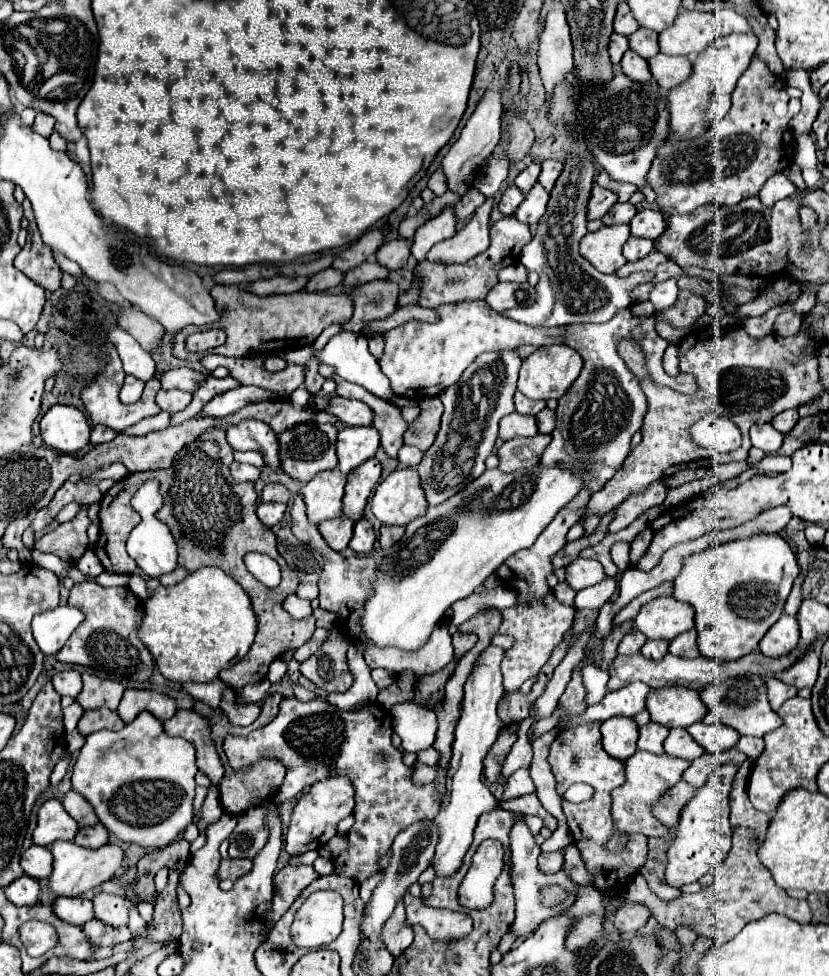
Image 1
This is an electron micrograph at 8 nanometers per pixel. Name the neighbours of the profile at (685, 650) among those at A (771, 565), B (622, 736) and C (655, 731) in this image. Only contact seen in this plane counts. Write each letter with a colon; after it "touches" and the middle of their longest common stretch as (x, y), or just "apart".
A: touches (696, 642)
B: apart
C: apart

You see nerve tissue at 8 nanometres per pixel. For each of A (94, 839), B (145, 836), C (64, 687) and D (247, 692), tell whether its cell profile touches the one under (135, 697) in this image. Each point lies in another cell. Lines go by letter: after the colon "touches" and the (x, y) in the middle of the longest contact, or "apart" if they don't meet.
A: apart
B: touches (149, 713)
C: apart
D: apart

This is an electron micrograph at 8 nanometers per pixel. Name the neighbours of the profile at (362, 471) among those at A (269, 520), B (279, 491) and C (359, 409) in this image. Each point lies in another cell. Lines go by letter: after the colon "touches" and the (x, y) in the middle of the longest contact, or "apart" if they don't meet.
A: apart
B: apart
C: apart

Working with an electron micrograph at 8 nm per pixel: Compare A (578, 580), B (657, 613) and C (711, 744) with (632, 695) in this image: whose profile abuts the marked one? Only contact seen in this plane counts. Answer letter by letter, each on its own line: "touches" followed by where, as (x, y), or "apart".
A: apart
B: apart
C: apart

